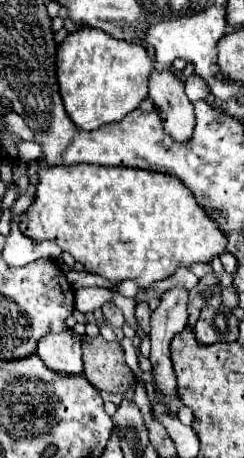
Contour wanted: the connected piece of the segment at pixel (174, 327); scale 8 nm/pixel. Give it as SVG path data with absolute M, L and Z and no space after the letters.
M176 287L176 289L164 293L160 307L150 317L150 341L152 341L150 361L154 367L154 379L156 379L156 387L160 389L162 403L170 405L170 413L174 413L174 409L182 405L182 401L176 393L176 377L174 377L174 369L172 369L172 361L170 361L170 341L176 333L180 333L186 327L186 319L188 319L186 303L188 303L188 291L182 287Z

